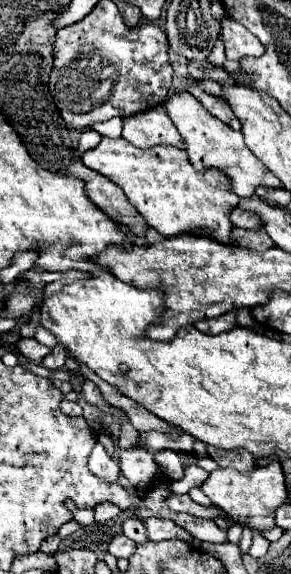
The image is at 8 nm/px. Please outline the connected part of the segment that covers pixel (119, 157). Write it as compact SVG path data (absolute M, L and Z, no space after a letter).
M101 138L101 144L93 150L87 150L81 160L87 168L117 184L137 212L145 218L147 226L155 228L161 236L205 234L217 242L233 244L233 224L229 214L241 198L231 192L229 178L223 172L197 172L189 164L185 150L169 146L141 150L129 144L125 138Z

